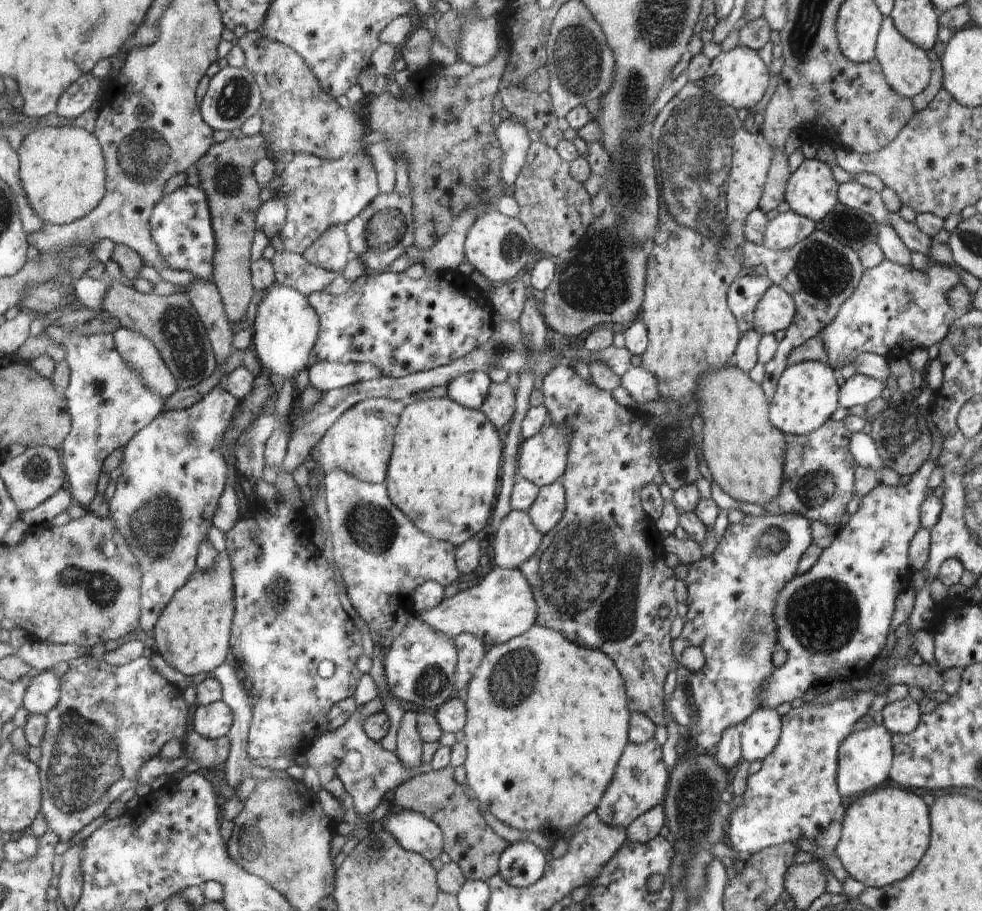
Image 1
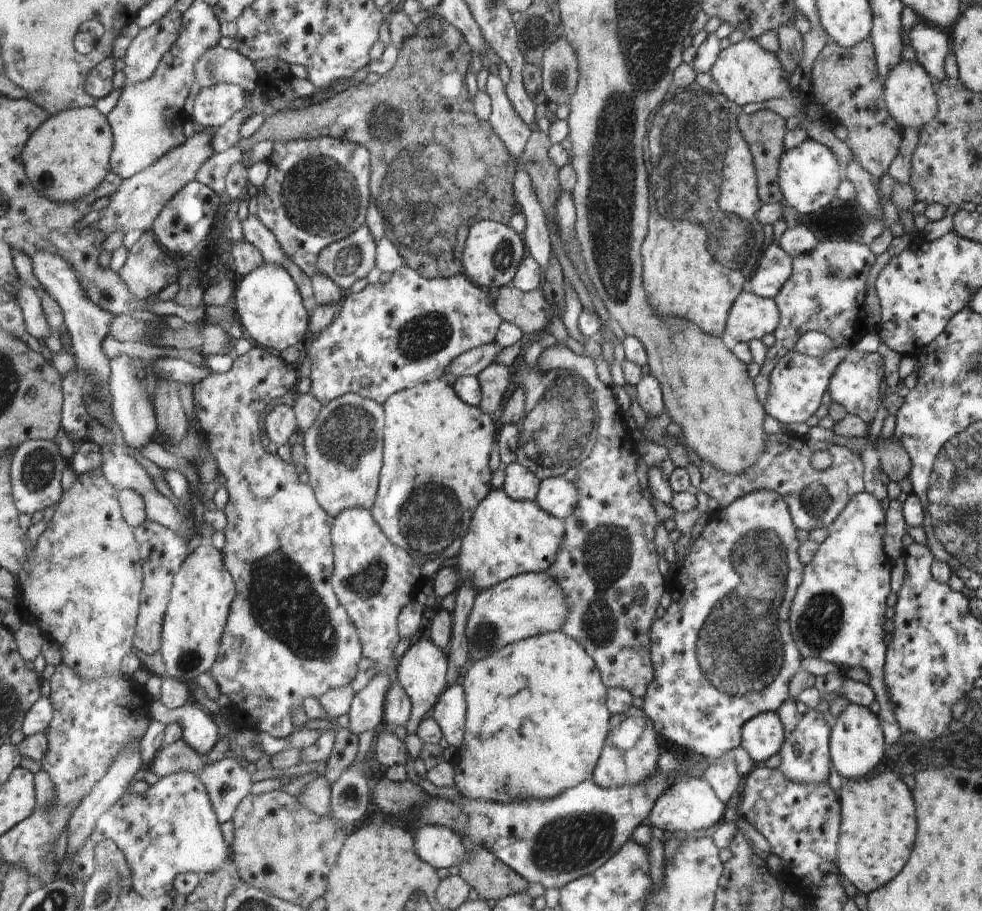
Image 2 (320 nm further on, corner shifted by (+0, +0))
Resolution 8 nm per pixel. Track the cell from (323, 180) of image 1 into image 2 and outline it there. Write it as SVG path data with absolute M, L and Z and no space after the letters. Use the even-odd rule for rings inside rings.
M320 135L277 141L273 144L272 153L264 161L269 164L269 173L252 201L252 211L274 233L287 258L312 278L318 272L319 252L329 244L346 239L366 224L367 212L373 203L371 172L374 167L371 153L352 141Z

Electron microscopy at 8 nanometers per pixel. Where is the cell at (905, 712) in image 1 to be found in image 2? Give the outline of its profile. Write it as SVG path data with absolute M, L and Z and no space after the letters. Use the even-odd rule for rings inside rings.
M864 491L859 492L845 510L828 527L828 536L819 544L814 558L803 567L803 584L800 586L795 600L791 604L789 624L795 639L795 644L803 657L821 658L832 662L844 671L854 666L864 668L869 674L869 685L879 704L880 726L884 730L886 744L900 743L902 733L883 679L884 658L887 658L884 634L880 628L882 622L882 602L886 614L886 598L890 594L890 570L894 559L890 560L884 554L883 534L886 508L880 506L874 495Z

